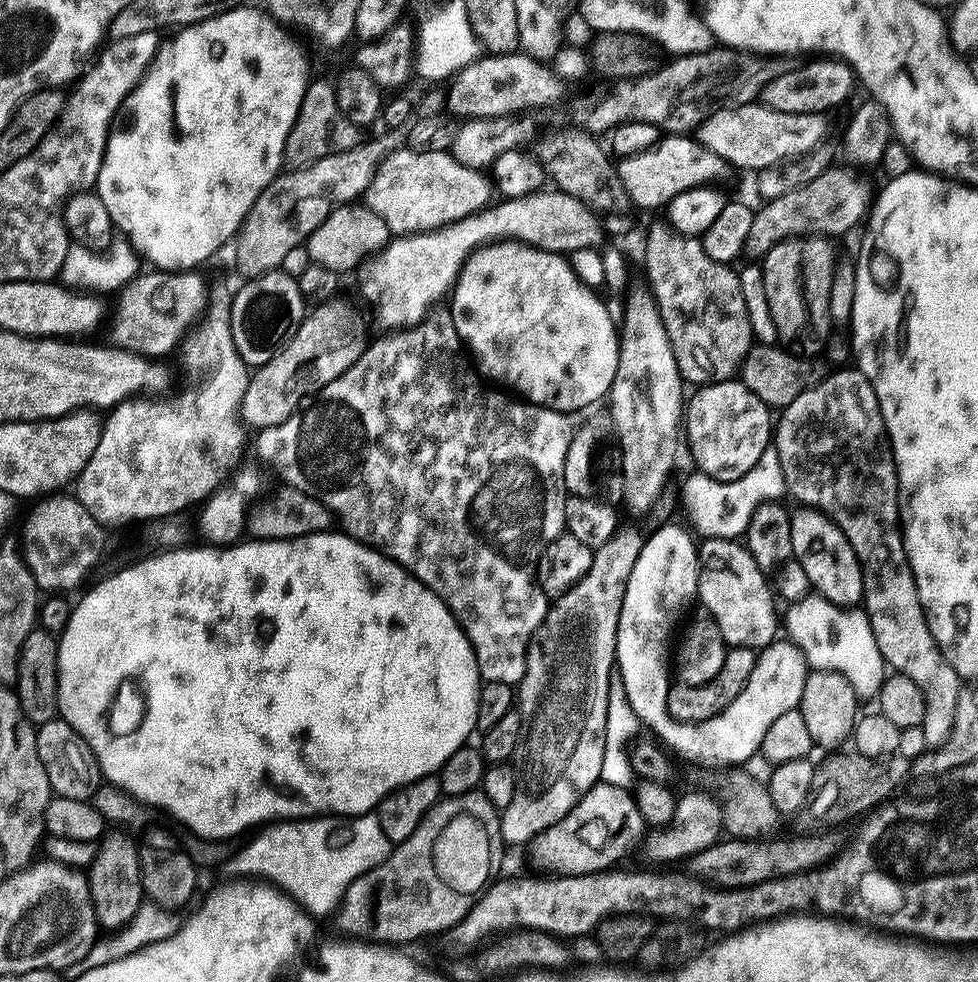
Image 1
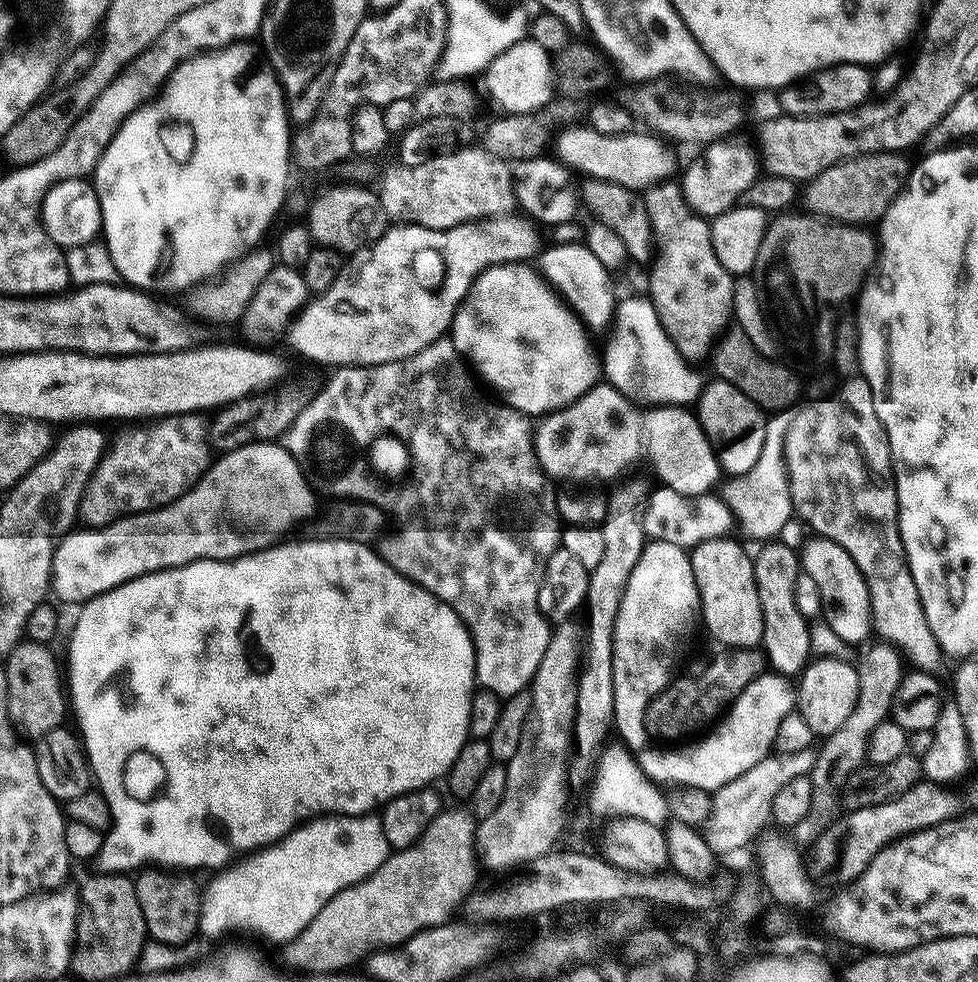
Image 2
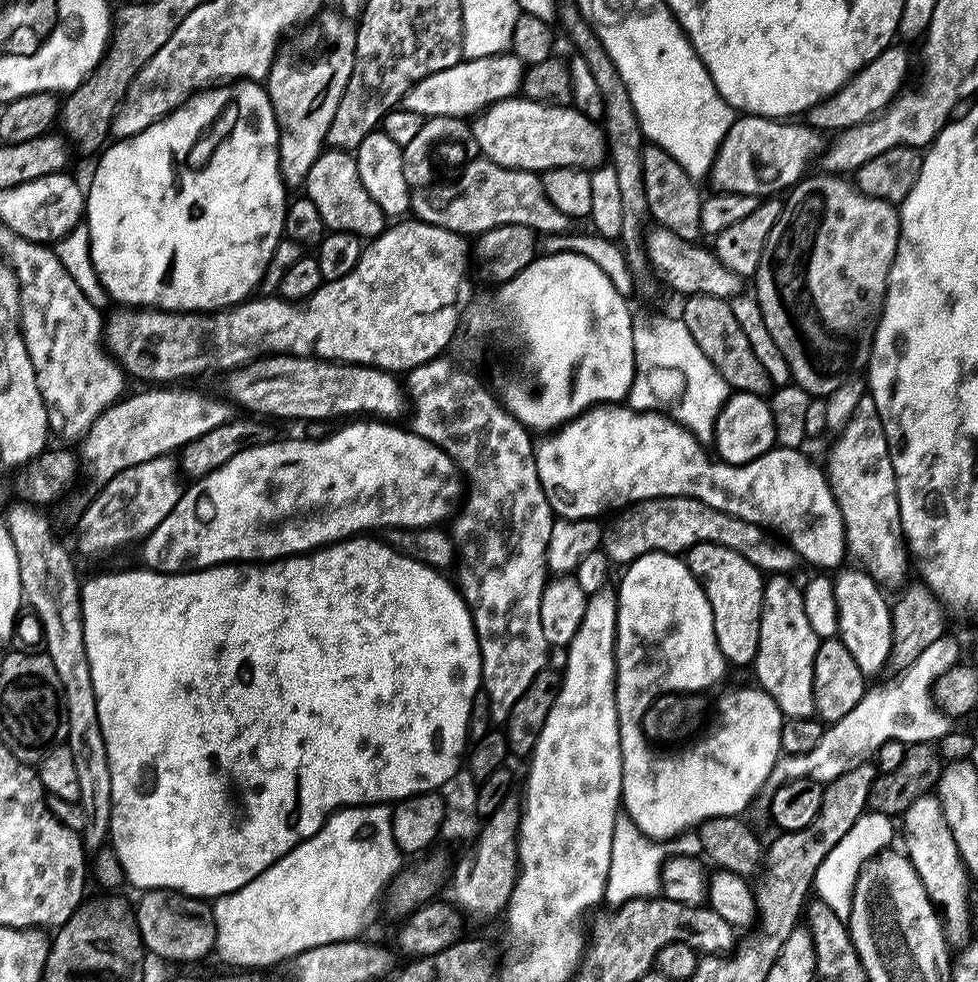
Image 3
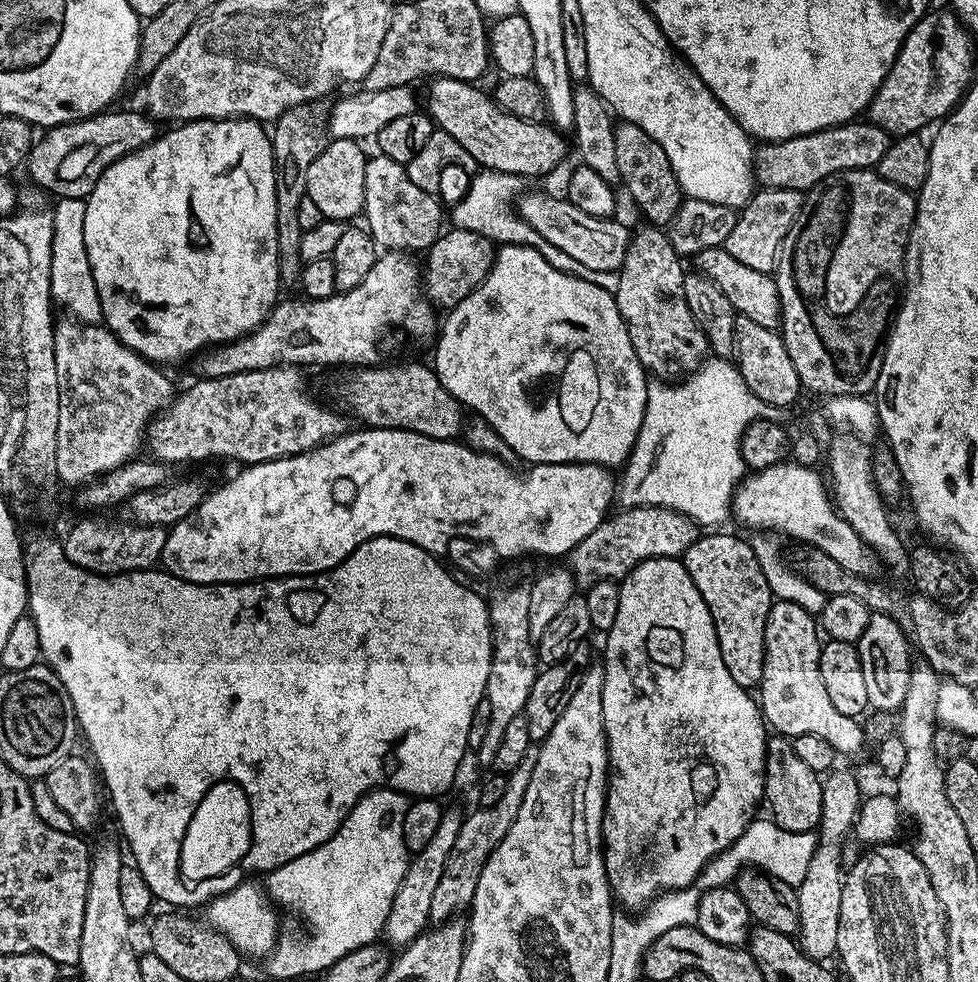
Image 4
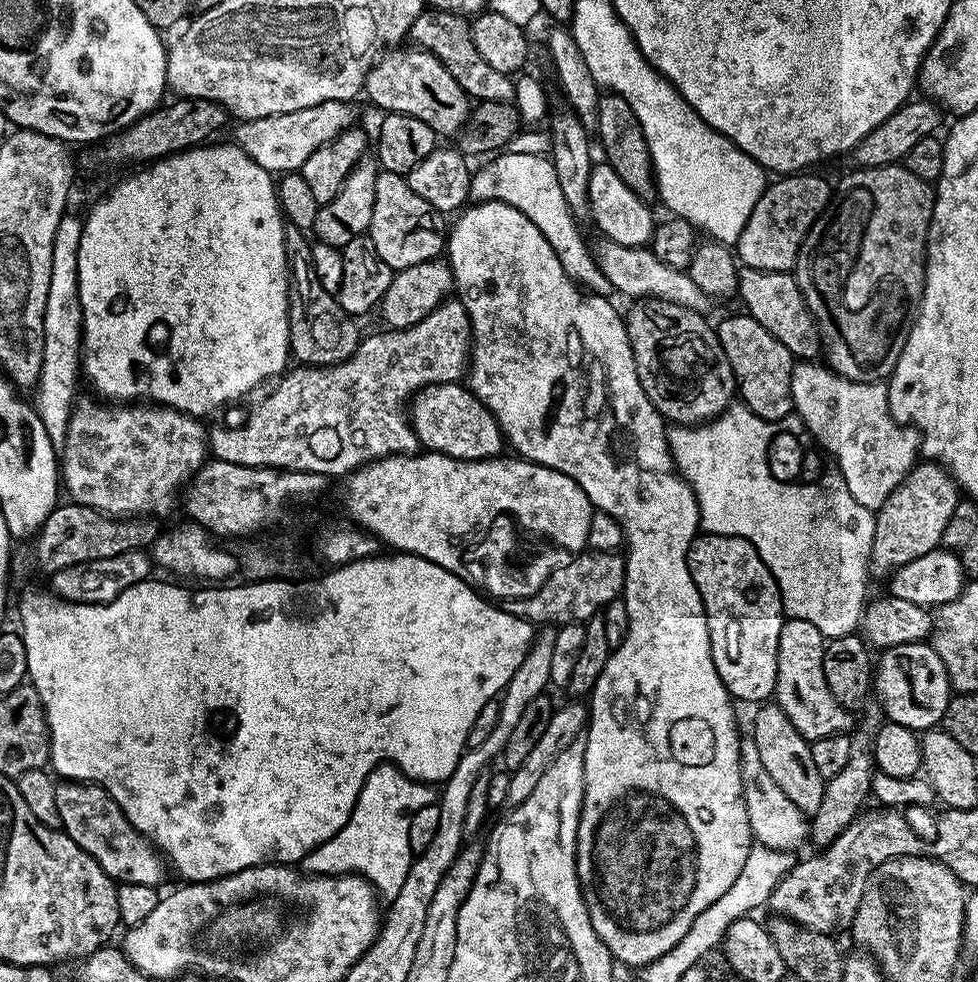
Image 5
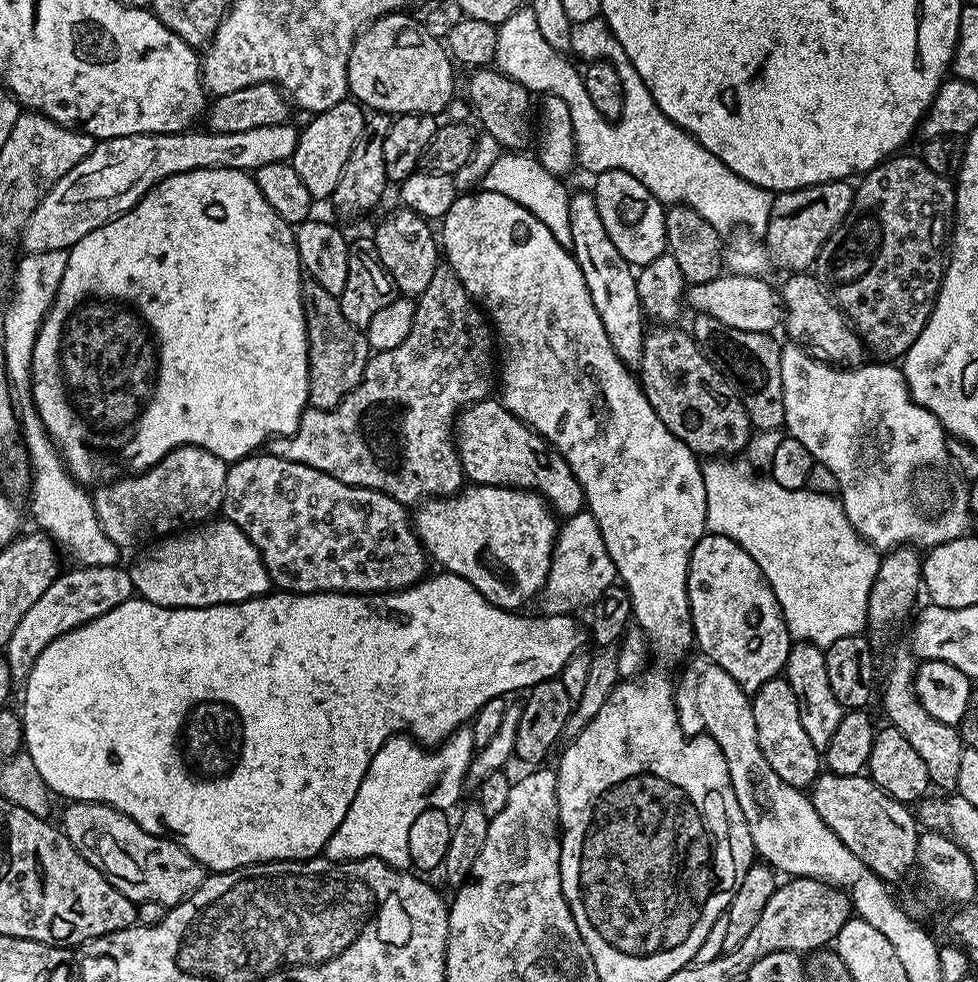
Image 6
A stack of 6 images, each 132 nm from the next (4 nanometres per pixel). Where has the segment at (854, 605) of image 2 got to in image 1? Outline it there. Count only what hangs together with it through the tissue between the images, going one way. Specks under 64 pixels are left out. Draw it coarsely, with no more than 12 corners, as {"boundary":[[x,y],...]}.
{"boundary":[[823,512],[791,513],[794,559],[832,604],[864,599],[858,558]]}

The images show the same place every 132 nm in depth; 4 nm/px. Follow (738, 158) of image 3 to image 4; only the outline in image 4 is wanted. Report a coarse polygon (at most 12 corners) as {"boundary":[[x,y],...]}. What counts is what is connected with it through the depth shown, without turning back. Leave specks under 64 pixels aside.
{"boundary":[[849,122],[764,142],[754,176],[804,192],[828,176],[875,169],[890,133]]}

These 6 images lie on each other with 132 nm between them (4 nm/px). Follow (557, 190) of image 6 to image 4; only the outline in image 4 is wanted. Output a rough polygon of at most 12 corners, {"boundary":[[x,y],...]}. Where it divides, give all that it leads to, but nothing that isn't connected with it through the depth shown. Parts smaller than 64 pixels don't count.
{"boundary":[[481,169],[452,212],[453,227],[502,246],[529,245],[560,272],[618,290],[546,242],[513,209],[521,177]]}

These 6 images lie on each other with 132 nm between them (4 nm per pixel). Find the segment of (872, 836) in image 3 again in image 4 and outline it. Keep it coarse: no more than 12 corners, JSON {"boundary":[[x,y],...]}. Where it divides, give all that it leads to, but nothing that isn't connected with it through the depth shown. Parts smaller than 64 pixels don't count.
{"boundary":[[753,819],[696,879],[729,885],[755,868],[798,888],[819,843],[815,831]]}

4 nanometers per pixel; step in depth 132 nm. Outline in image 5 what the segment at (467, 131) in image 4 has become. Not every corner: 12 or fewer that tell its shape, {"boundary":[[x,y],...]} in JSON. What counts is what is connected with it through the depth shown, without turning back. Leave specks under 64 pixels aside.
{"boundary":[[427,48],[385,51],[364,92],[455,137],[470,97]]}

